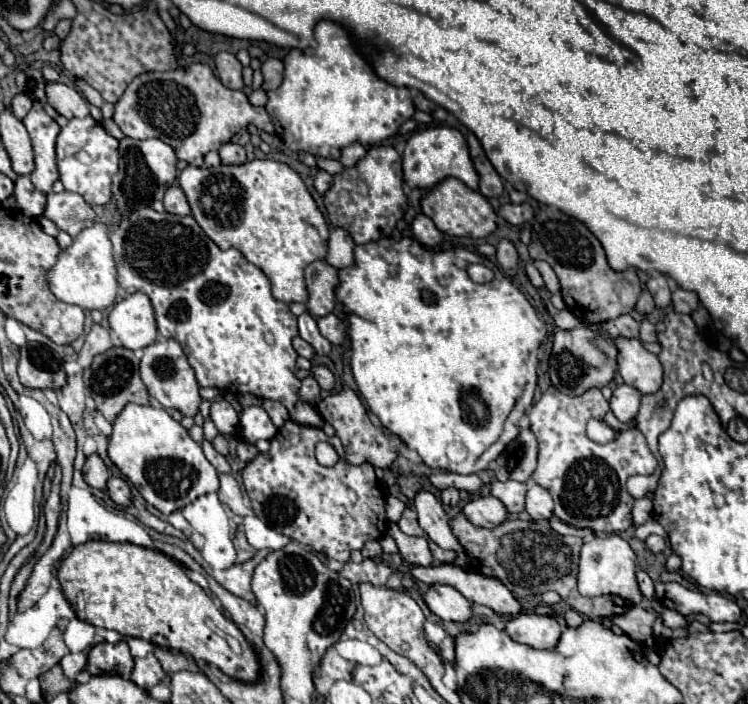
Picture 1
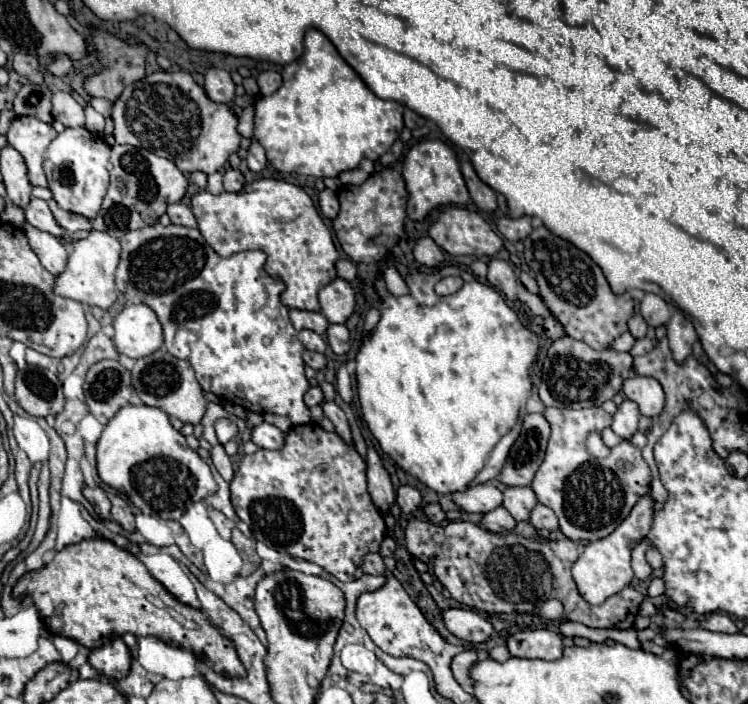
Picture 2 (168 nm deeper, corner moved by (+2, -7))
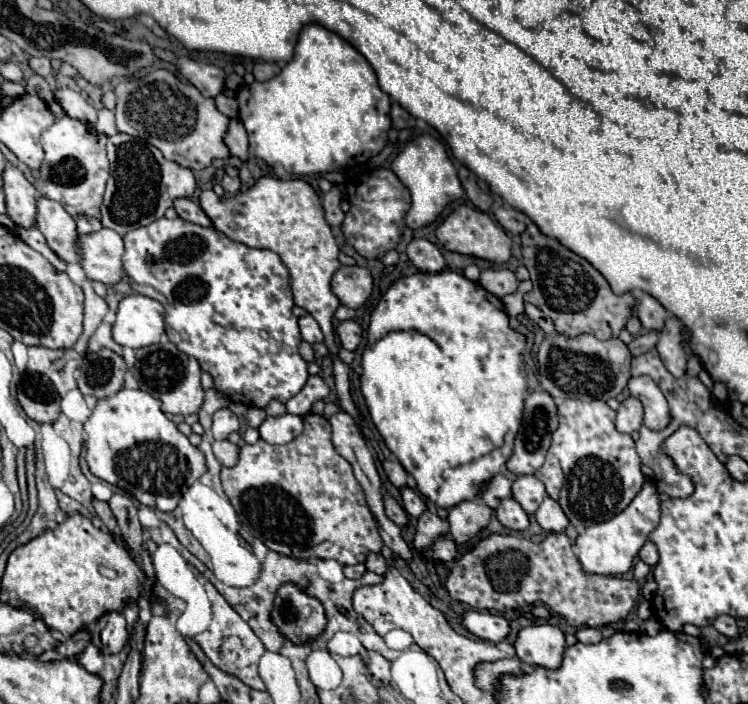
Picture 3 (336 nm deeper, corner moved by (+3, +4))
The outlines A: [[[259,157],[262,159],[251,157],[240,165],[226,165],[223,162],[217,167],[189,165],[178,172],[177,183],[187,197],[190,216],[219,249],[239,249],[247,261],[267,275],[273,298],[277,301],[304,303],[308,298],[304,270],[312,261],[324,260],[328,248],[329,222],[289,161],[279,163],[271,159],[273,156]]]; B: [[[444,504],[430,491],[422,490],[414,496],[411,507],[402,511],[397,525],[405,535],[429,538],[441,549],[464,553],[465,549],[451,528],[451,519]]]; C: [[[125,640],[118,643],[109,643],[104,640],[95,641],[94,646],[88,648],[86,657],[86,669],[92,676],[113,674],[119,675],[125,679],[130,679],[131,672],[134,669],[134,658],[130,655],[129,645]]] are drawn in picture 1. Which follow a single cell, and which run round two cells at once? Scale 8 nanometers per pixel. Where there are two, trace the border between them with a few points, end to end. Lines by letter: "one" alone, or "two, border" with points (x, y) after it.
A: one
B: two, border (412, 506), (417, 515), (418, 524), (427, 536)
C: one

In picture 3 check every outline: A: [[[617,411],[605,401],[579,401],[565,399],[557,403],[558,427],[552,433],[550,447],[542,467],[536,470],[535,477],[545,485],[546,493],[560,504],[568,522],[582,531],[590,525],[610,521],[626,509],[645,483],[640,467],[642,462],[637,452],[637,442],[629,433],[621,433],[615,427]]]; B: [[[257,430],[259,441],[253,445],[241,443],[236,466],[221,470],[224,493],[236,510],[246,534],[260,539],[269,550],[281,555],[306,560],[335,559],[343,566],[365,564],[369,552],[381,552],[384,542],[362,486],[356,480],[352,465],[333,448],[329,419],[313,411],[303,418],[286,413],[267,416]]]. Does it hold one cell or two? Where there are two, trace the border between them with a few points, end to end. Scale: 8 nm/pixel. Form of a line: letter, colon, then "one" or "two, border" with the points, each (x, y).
A: one
B: two, border (303, 418), (302, 431), (284, 444), (272, 444), (260, 438)

